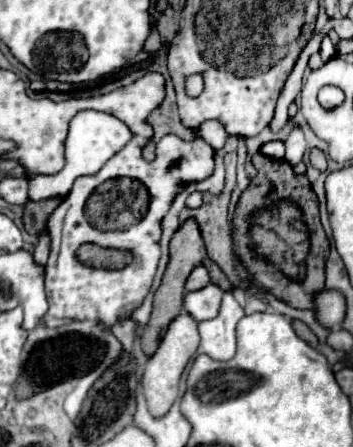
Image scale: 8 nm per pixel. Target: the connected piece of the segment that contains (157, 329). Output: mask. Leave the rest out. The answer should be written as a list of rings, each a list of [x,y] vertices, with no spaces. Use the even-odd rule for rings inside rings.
[[[187,221],[177,233],[175,237],[171,239],[171,259],[169,259],[169,265],[167,265],[167,271],[163,275],[163,281],[161,281],[161,287],[157,289],[155,293],[155,301],[153,301],[153,313],[151,313],[151,319],[149,323],[143,327],[143,333],[141,333],[141,349],[147,357],[151,357],[163,337],[163,333],[167,331],[169,323],[181,313],[183,309],[183,291],[185,291],[185,281],[189,277],[189,273],[193,271],[193,267],[201,265],[203,259],[207,257],[205,253],[205,243],[201,239],[201,233],[195,225],[195,221]]]

